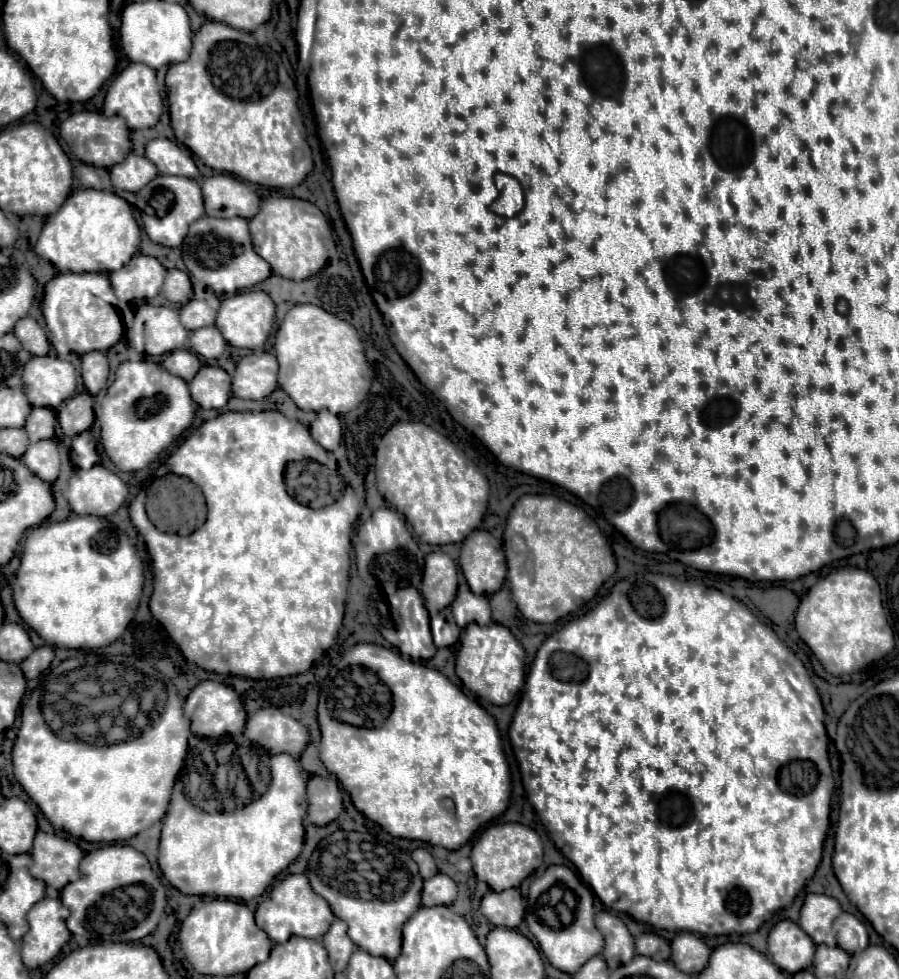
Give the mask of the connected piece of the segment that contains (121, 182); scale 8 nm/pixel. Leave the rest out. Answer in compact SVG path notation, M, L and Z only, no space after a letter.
M133 152L123 162L115 164L109 172L113 186L117 190L129 192L139 192L139 188L147 186L157 176L155 164L151 164L145 156L137 156Z

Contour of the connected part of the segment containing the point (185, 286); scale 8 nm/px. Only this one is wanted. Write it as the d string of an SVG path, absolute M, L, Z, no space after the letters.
M169 270L161 294L173 304L187 304L189 300L193 300L189 274L183 270Z

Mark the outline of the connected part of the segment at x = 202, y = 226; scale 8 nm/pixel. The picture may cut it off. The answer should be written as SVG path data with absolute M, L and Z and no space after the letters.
M211 216L195 220L183 240L183 262L189 272L217 294L251 288L271 276L269 264L253 250L249 226L243 218L215 220Z

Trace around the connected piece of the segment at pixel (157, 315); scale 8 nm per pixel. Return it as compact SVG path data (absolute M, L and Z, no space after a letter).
M147 306L145 320L145 352L151 356L183 348L187 330L179 322L179 310L167 306Z

